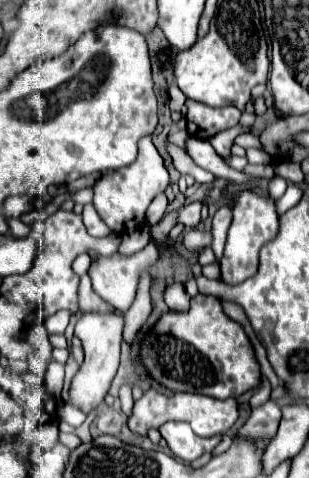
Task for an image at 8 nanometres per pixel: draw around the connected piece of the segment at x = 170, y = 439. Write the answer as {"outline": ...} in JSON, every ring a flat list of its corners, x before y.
{"outline":[[166,422,160,428,160,434,166,440,168,448,172,450,172,454,184,462,192,462,200,458,204,452,212,452,214,446,220,442,220,436,212,438,196,436,188,422]]}

